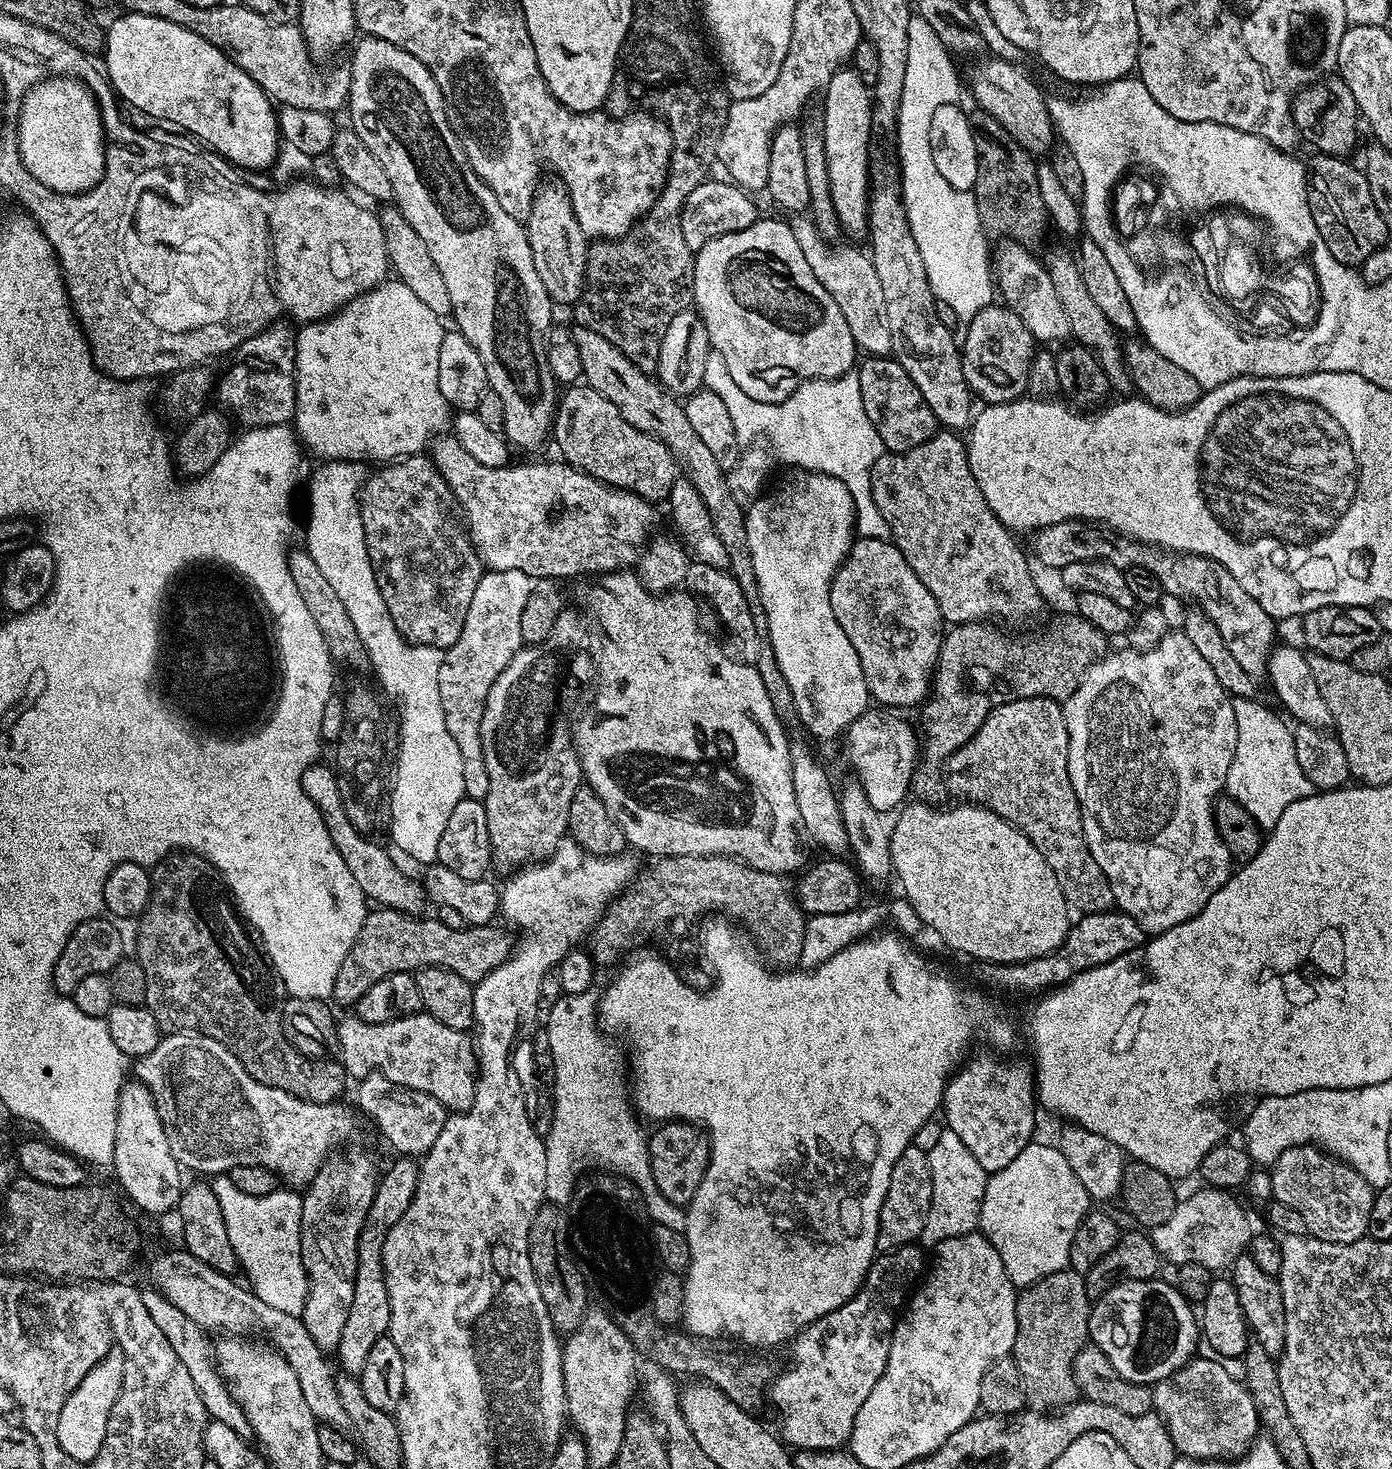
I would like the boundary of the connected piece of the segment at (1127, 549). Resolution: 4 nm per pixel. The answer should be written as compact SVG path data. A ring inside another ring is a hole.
M1067 520L1035 529L1030 539L1034 560L1036 555L1035 563L1045 564L1053 570L1059 570L1071 563L1095 560L1105 561L1121 570L1131 567L1150 570L1150 574L1158 578L1167 595L1177 596L1185 602L1193 600L1193 605L1203 609L1210 622L1222 634L1227 649L1234 654L1235 661L1245 672L1257 682L1265 679L1268 654L1277 643L1273 613L1268 612L1263 604L1259 604L1256 597L1250 595L1240 581L1234 578L1234 574L1230 574L1230 570L1226 570L1218 562L1207 560L1205 556L1177 554L1154 544L1141 544L1140 541L1122 536L1107 526L1082 520Z

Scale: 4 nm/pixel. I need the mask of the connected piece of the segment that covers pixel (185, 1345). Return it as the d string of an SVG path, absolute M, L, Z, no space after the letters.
M145 1287L141 1291L141 1296L146 1310L150 1310L150 1318L154 1318L158 1330L162 1330L162 1334L166 1336L166 1342L170 1342L170 1346L174 1348L178 1362L182 1362L182 1366L186 1366L186 1371L190 1373L190 1378L194 1378L194 1386L198 1386L198 1394L202 1394L202 1402L206 1406L209 1417L218 1422L226 1422L226 1426L230 1426L230 1430L247 1437L251 1433L252 1427L242 1406L232 1397L232 1391L220 1374L220 1367L216 1365L214 1344L209 1333L199 1328L194 1322L190 1322L190 1318L186 1318L186 1314L182 1314L182 1310L178 1310L178 1306L171 1304L155 1288Z

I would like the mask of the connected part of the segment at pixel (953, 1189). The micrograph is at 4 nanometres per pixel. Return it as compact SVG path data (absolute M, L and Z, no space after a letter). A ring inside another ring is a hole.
M947 1128L942 1130L937 1145L927 1154L932 1192L929 1213L919 1243L923 1247L934 1248L946 1237L969 1235L979 1227L989 1173L975 1161L974 1154L963 1145L958 1134Z

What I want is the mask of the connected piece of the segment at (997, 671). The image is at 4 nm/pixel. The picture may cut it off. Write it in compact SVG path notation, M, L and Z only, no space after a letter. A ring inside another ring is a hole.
M1078 614L1060 616L1048 632L1041 636L1032 636L1029 640L1015 640L1012 636L1003 636L996 628L991 628L988 622L973 622L970 624L951 625L943 633L940 642L940 653L936 659L936 671L932 674L932 686L927 700L922 705L924 713L920 716L919 727L922 729L920 754L916 769L910 778L908 791L913 801L921 804L940 806L949 799L950 793L944 784L944 770L948 767L949 758L984 725L986 718L998 706L1006 702L1014 702L1022 698L1038 698L1045 696L1061 702L1070 698L1084 677L1084 672L1095 660L1101 660L1110 651L1109 637L1104 635L1088 620Z

